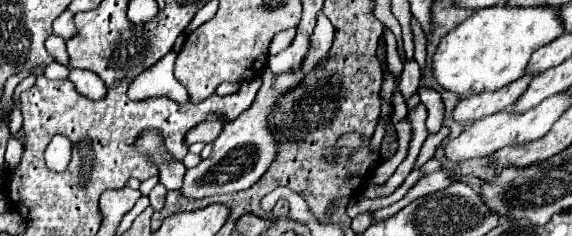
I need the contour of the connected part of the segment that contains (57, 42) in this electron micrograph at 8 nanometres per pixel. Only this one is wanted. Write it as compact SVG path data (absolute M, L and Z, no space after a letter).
M52 34L52 36L46 40L46 50L56 58L56 62L68 66L68 64L66 64L66 60L68 60L68 52L66 52L66 42L64 42L64 38Z

